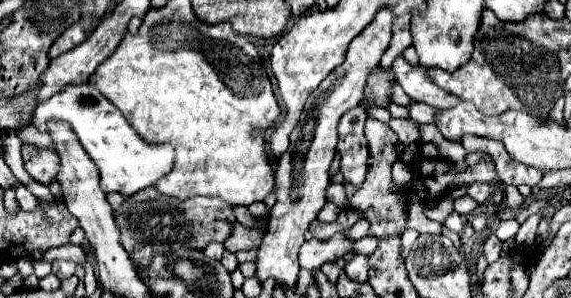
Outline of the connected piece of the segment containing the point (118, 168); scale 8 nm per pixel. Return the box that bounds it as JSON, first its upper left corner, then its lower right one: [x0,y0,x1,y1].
[35,82,173,196]

